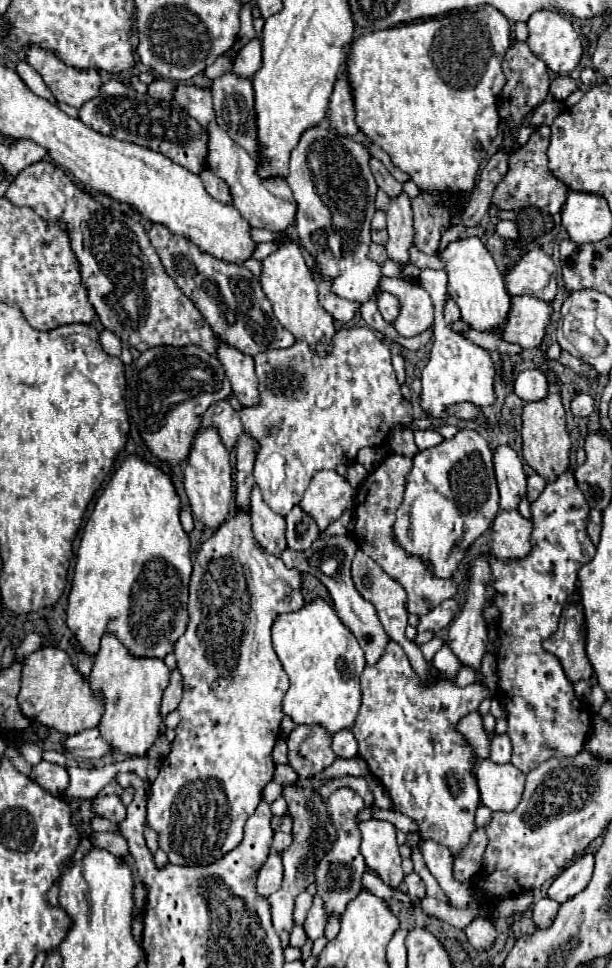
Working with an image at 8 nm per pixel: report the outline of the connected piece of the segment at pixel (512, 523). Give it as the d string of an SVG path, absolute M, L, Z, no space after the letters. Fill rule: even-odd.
M501 510L493 520L491 552L497 558L523 558L531 548L531 520L523 518L517 510Z

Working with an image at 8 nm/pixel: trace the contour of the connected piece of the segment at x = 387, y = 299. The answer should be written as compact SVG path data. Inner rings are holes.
M381 292L377 298L377 308L387 322L395 322L395 314L399 314L399 302L395 302L395 298L391 298L391 294Z

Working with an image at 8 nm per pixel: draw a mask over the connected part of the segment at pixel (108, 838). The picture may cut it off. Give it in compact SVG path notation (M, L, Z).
M95 832L95 834L91 834L91 842L93 842L93 846L105 848L115 856L127 856L125 838L119 838L113 832Z

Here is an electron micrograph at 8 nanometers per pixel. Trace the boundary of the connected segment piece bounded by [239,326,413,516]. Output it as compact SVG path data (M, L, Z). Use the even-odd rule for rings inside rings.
M343 326L331 338L331 350L319 356L305 340L297 340L285 350L267 350L255 356L255 374L259 388L259 404L239 410L245 434L257 440L257 460L253 468L255 482L261 490L263 502L277 514L285 516L301 502L305 488L319 470L337 468L337 464L351 464L357 450L363 446L383 446L395 424L409 426L413 406L403 400L395 370L391 366L391 352L385 342L367 326ZM287 382L287 390L281 390Z

